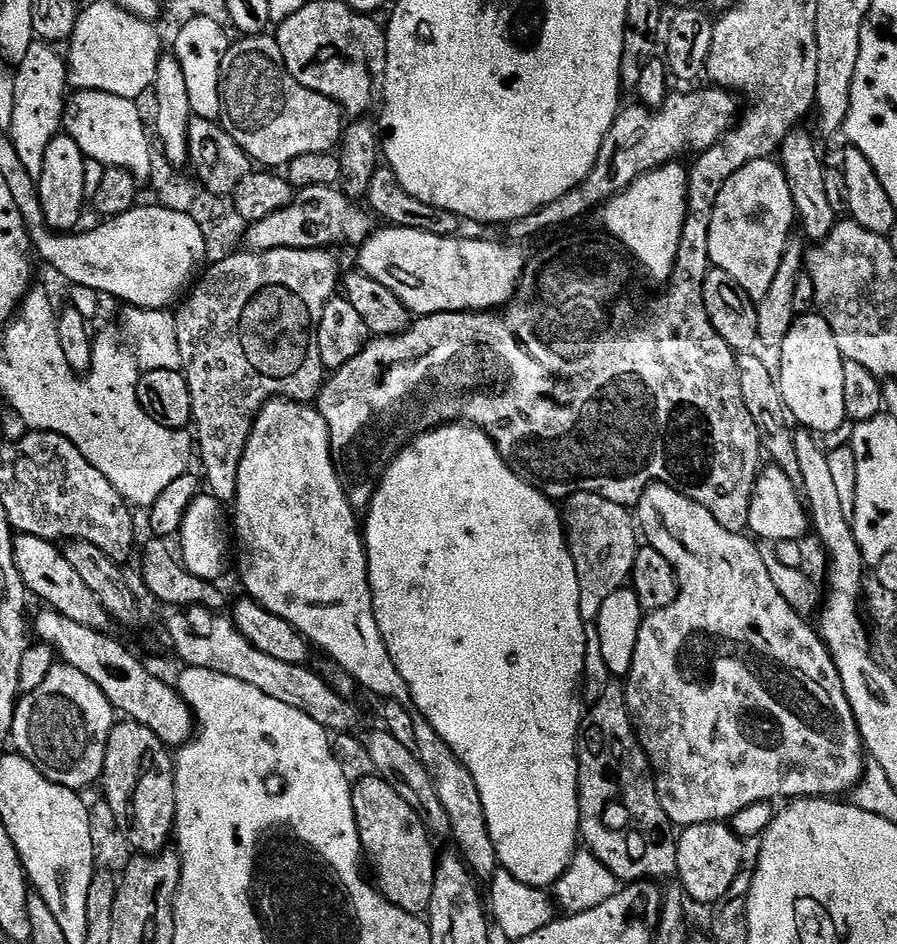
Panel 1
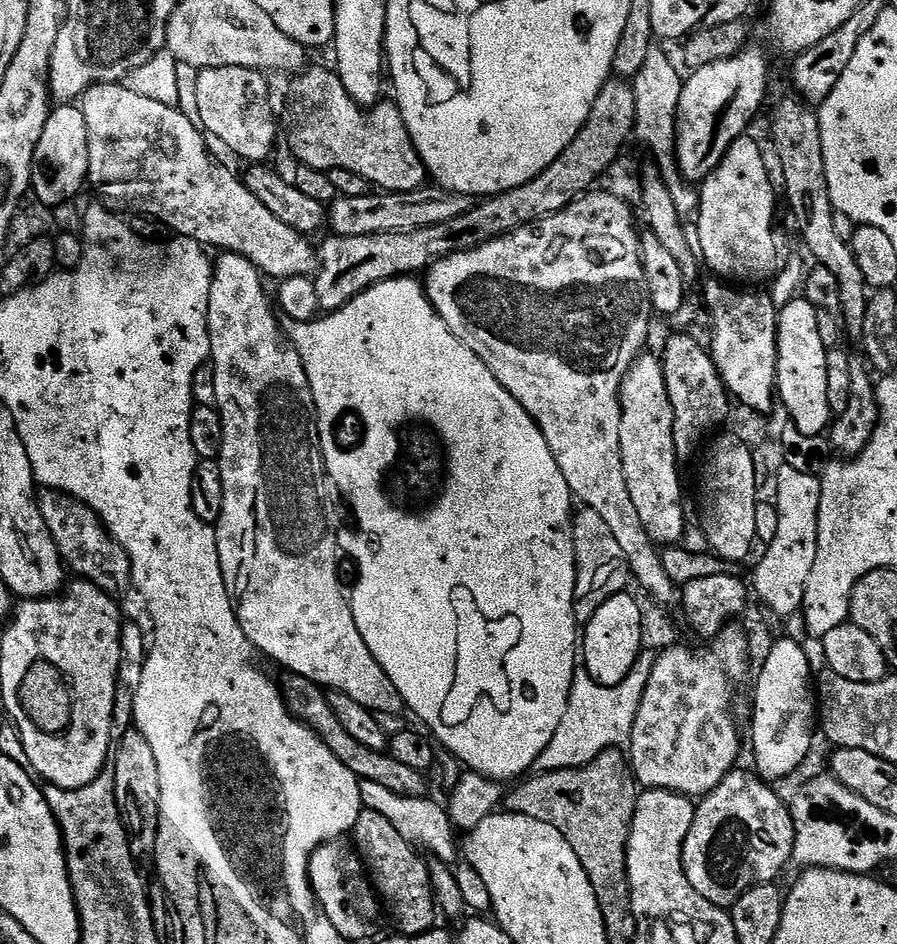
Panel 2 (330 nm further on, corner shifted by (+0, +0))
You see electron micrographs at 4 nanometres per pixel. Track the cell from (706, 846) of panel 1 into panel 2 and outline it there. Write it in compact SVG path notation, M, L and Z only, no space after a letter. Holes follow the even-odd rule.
M740 771L726 774L719 786L696 804L694 822L690 826L690 834L686 834L682 850L684 869L690 874L694 890L725 910L731 909L738 898L756 884L773 883L777 879L775 876L789 866L794 850L795 828L786 800L772 789L775 787L771 783L761 780L755 771Z

